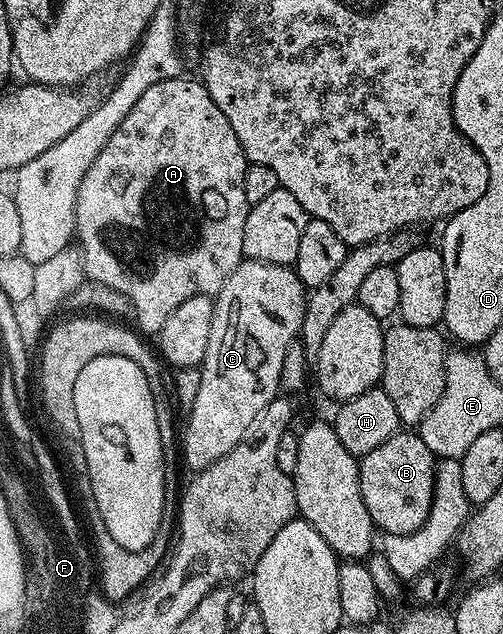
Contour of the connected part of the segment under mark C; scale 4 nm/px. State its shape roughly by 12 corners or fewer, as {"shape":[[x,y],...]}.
{"shape":[[244,259],[214,297],[183,460],[229,454],[280,391],[305,289]]}

